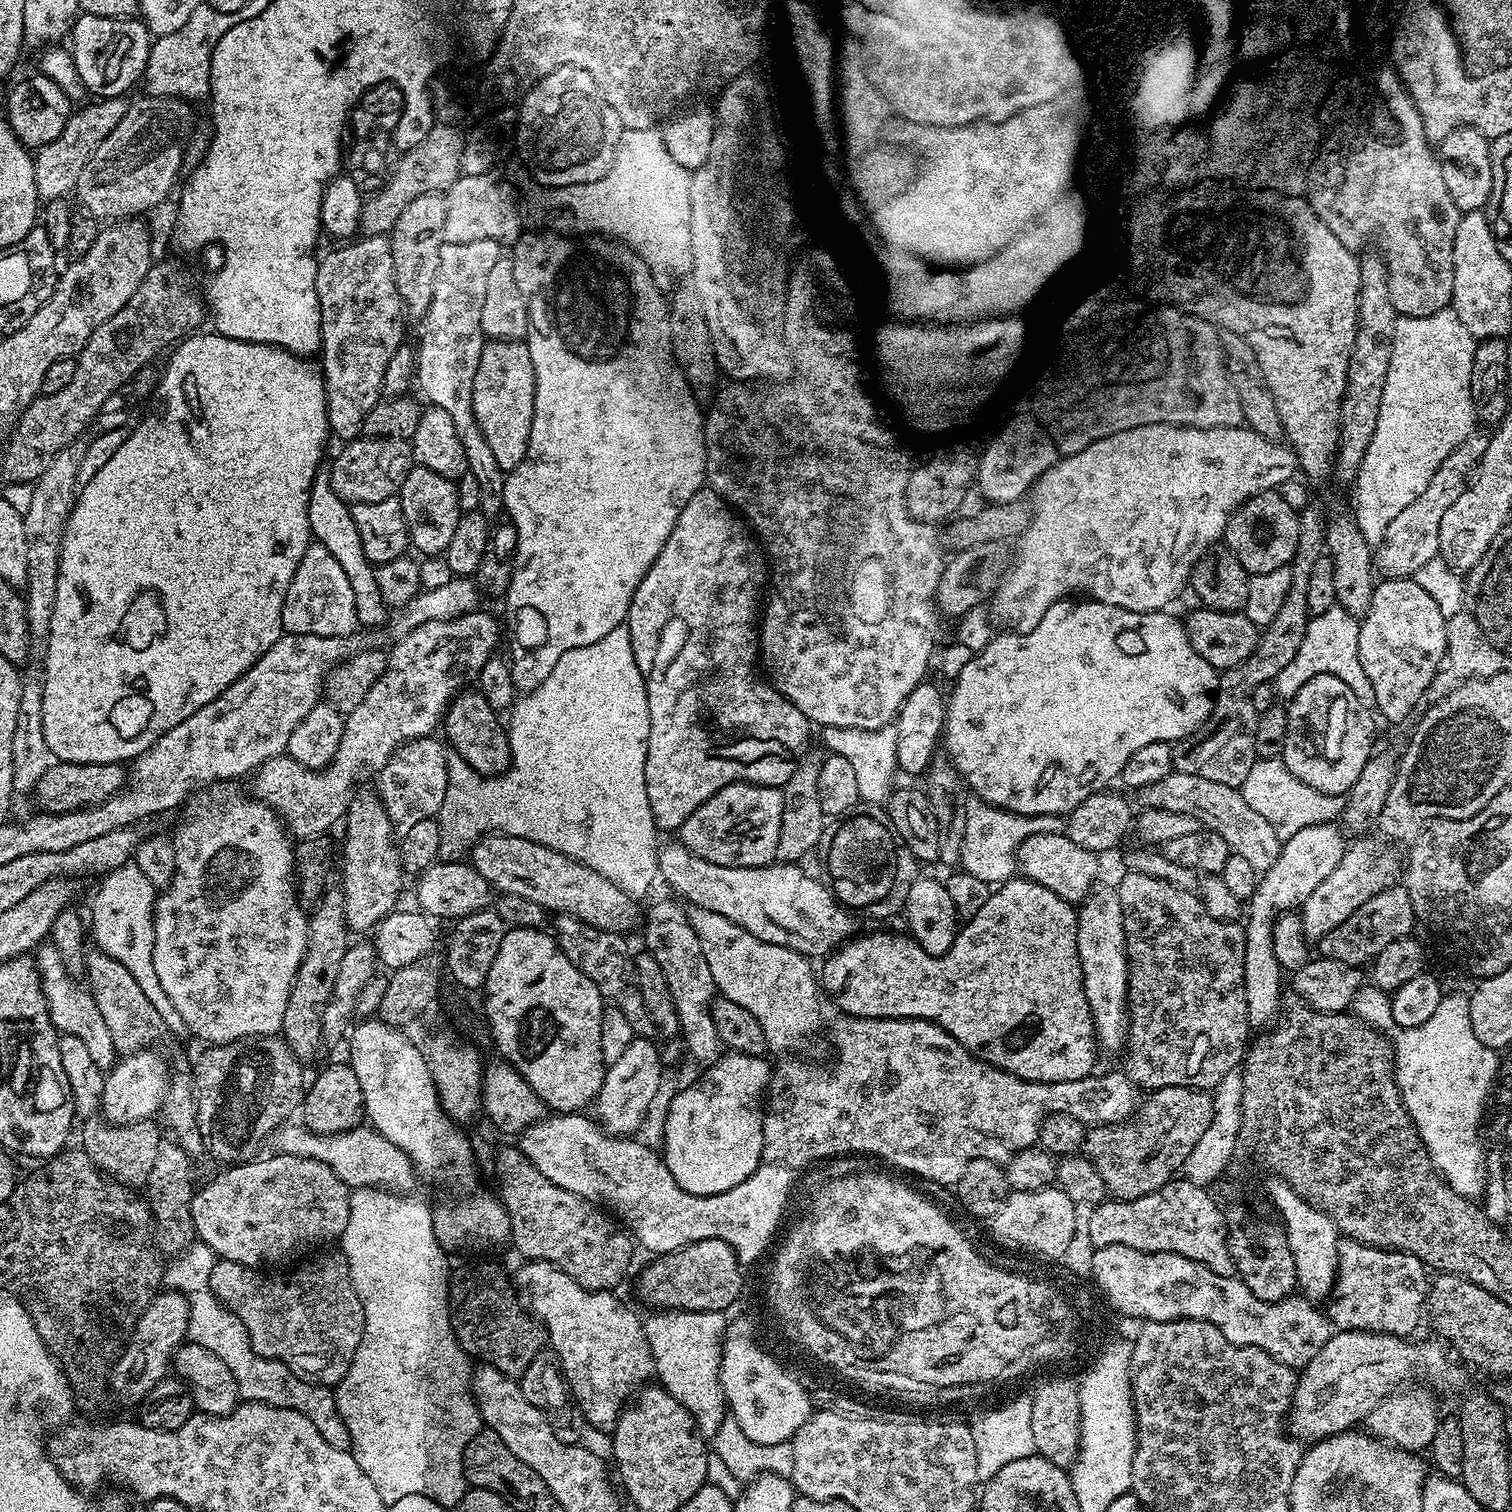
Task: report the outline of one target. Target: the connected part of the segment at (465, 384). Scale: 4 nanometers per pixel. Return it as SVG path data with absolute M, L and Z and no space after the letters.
M493 240L441 244L438 270L434 274L434 292L428 309L419 321L420 341L415 341L414 344L415 383L420 383L420 392L428 399L429 405L450 414L450 422L454 422L454 430L457 431L462 450L466 454L467 471L472 472L478 480L478 511L487 518L501 515L505 473L494 462L494 454L490 454L490 446L486 446L484 435L476 425L472 391L482 347L480 315L482 294L486 294L486 274L494 267L494 262L501 259L501 245L495 244Z

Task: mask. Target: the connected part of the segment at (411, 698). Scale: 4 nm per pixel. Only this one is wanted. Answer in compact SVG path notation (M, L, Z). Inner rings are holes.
M477 610L467 612L466 615L453 620L428 621L417 628L407 629L403 634L405 636L393 648L387 649L388 664L385 665L378 682L370 688L370 694L366 694L366 698L362 698L358 707L351 709L344 716L342 742L327 768L323 771L304 768L287 754L267 760L258 768L255 775L257 776L255 795L276 809L290 827L293 837L307 838L327 833L327 828L335 820L336 823L343 821L348 811L348 803L352 800L354 789L357 787L356 780L362 779L366 771L379 773L405 740L417 740L419 736L433 735L454 695L452 667L480 669L488 661L489 656L497 651L496 642L499 638L501 641L502 628L501 625L500 628L496 625L496 620L490 613Z

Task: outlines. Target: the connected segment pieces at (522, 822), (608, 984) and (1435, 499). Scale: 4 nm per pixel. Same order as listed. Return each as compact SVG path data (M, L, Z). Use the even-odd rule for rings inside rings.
M627 623L619 624L614 630L610 630L610 634L606 634L606 638L598 638L598 642L594 642L590 646L582 646L581 648L575 648L570 650L566 654L562 654L558 658L558 662L552 670L550 670L548 677L545 680L539 681L527 694L521 695L517 699L514 707L511 709L510 717L512 721L507 721L506 733L508 736L508 749L512 752L512 763L507 772L503 774L481 774L471 768L461 756L455 754L448 757L448 781L446 782L446 798L442 798L442 806L438 813L438 819L440 822L440 856L445 861L452 862L460 856L469 851L473 846L480 843L481 839L489 834L499 834L501 836L517 836L518 838L526 838L527 840L533 840L538 842L542 846L547 848L553 848L559 852L565 852L570 858L580 861L580 863L590 866L590 870L598 870L598 874L602 874L602 878L610 878L610 882L614 882L614 886L618 886L626 894L630 894L634 898L641 898L652 888L652 883L658 880L658 843L656 844L656 835L658 835L658 829L654 822L652 815L650 814L650 802L646 798L646 750L648 749L648 739L650 738L650 706L648 705L648 699L646 698L646 686L644 685L644 679L642 674L638 670L638 662L634 662L634 646L630 642L630 630Z
M561 915L557 920L560 921L556 924L555 935L558 937L560 949L586 974L586 978L590 978L590 982L598 986L605 1001L620 1008L622 1014L630 1018L633 1026L640 1026L640 1023L646 1020L646 1011L642 994L636 985L633 957L624 953L625 937L618 932L592 928L574 916Z
M1473 434L1467 437L1446 458L1446 462L1435 472L1434 478L1431 480L1430 486L1415 499L1401 514L1391 520L1390 526L1387 527L1387 533L1383 536L1383 540L1377 545L1374 552L1374 564L1377 573L1380 572L1385 579L1409 579L1416 572L1422 569L1433 557L1436 558L1440 553L1441 526L1444 524L1445 516L1453 508L1454 503L1458 502L1462 494L1468 488L1469 480L1476 470L1484 452L1487 448L1487 437Z

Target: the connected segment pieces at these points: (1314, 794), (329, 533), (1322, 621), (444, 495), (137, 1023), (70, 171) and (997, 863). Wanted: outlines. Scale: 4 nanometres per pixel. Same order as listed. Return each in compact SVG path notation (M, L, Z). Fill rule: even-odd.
M1260 758L1246 774L1243 794L1250 810L1262 814L1277 836L1287 838L1298 834L1303 828L1318 826L1335 821L1344 810L1344 796L1326 796L1324 793L1306 786L1284 765L1280 758Z
M317 475L312 488L308 491L308 518L315 543L326 546L326 550L334 554L338 566L342 566L346 578L350 578L350 586L354 589L357 625L361 629L382 627L388 620L390 609L378 590L374 566L362 550L362 540L358 538L358 528L354 526L349 505L345 504L342 498L338 498L338 494L334 494L327 475Z
M1342 607L1326 610L1326 614L1312 616L1308 622L1308 630L1302 640L1298 654L1294 654L1294 662L1286 666L1275 678L1277 697L1291 698L1295 696L1310 678L1318 674L1330 674L1334 678L1342 678L1350 690L1354 690L1356 697L1365 704L1375 705L1374 690L1370 686L1370 678L1366 678L1366 670L1362 670L1362 658L1358 658L1358 634L1360 620L1352 616Z
M412 466L405 471L404 479L400 481L398 499L408 527L409 545L413 549L417 548L421 557L444 553L450 546L450 538L454 538L454 530L462 515L457 485L442 478L442 474L434 470Z
M92 950L87 953L84 970L86 973L86 988L91 992L106 1027L110 1029L110 1038L114 1038L114 1046L121 1057L133 1056L153 1047L155 1040L166 1036L162 1022L162 1014L154 1010L154 1005L146 994L142 994L142 986L134 982L130 972L114 958L102 951Z
M96 98L85 108L80 108L69 115L66 126L54 142L50 142L44 148L39 149L34 156L34 178L36 179L36 194L41 201L47 202L55 197L67 197L73 191L78 180L78 174L82 174L82 166L94 154L96 147L104 141L106 134L118 126L118 122L124 117L126 111L125 101L120 98Z
M980 804L972 813L969 811L966 816L968 825L964 841L961 842L960 864L963 871L969 872L991 886L999 886L1005 880L1013 879L1014 873L1017 871L1017 848L1027 836L1035 836L1042 828L1041 821L1037 817L1012 812L1003 812L1000 808Z

